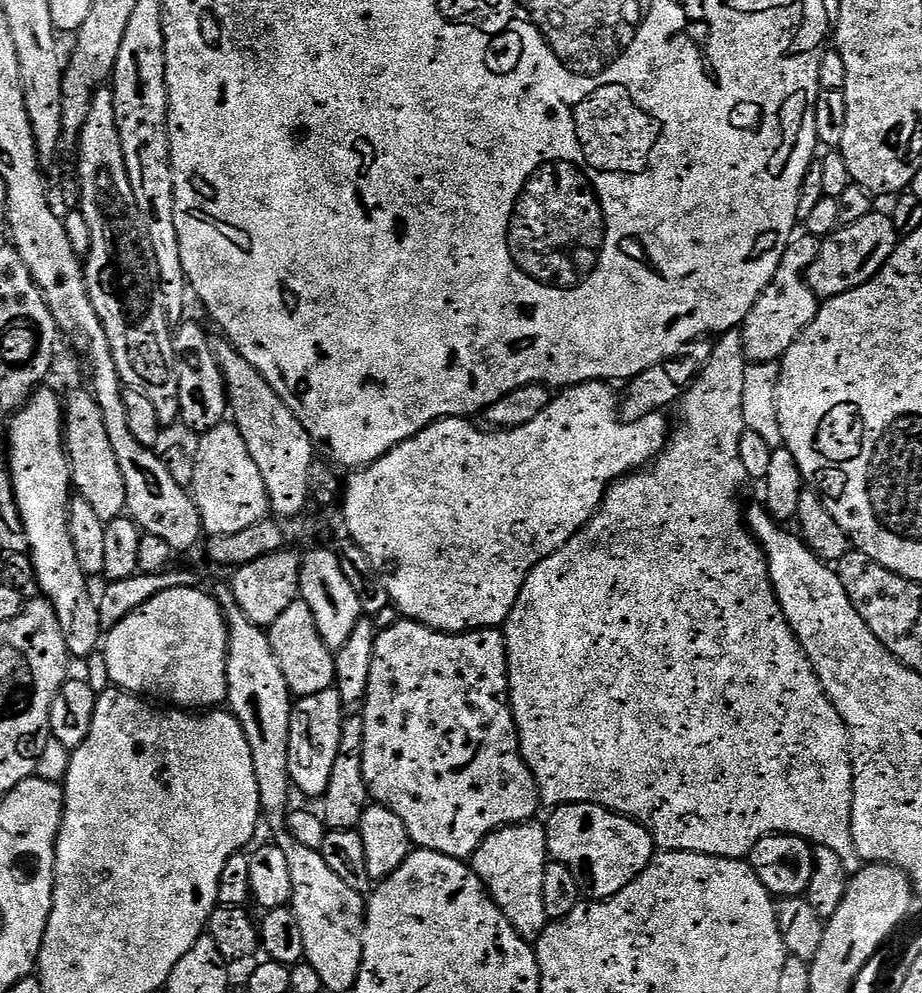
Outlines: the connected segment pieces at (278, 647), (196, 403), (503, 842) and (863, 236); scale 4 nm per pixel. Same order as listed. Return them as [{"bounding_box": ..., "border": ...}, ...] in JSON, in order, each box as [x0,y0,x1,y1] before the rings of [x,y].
[{"bounding_box":[267,599,336,697],"border":[[[296,599],[267,629],[267,634],[293,697],[322,694],[322,690],[335,685],[336,657],[333,649],[329,648],[328,643],[322,638],[318,630],[318,622],[314,618],[314,610],[305,600]]]},{"bounding_box":[174,324,230,434],"border":[[[200,324],[179,325],[174,336],[176,358],[180,374],[180,420],[196,434],[214,430],[225,423],[230,412],[227,382],[214,344],[208,341],[208,332]]]},{"bounding_box":[470,822,550,942],"border":[[[540,822],[509,824],[490,833],[470,861],[470,867],[478,874],[493,902],[522,939],[529,942],[535,942],[550,922],[546,906],[542,906],[542,874],[546,874],[549,862],[548,830]]]},{"bounding_box":[808,210,901,301],"border":[[[873,210],[866,214],[866,218],[858,218],[858,222],[837,228],[820,240],[820,249],[808,271],[810,290],[825,301],[870,282],[882,270],[882,266],[886,266],[901,239],[887,211]]]}]

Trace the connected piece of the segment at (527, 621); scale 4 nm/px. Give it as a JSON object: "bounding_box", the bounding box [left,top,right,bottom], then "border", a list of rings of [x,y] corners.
{"bounding_box":[502,330,862,877],"border":[[[733,330],[733,331],[730,331],[730,332],[726,332],[726,333],[723,333],[723,335],[721,335],[721,336],[720,336],[720,337],[719,337],[719,339],[717,339],[717,340],[720,340],[720,341],[718,341],[718,342],[717,342],[717,344],[715,344],[715,343],[713,343],[713,344],[712,344],[712,345],[711,345],[711,349],[712,349],[712,353],[711,353],[711,354],[710,354],[710,358],[709,358],[709,359],[708,359],[708,360],[707,360],[707,361],[706,361],[706,363],[704,363],[704,369],[703,369],[703,370],[702,370],[702,371],[701,371],[701,372],[700,372],[700,377],[699,377],[699,378],[698,378],[698,379],[696,379],[696,381],[695,381],[695,382],[693,382],[693,383],[692,383],[692,386],[691,386],[691,388],[689,388],[689,389],[688,389],[688,391],[687,391],[687,392],[685,392],[685,393],[684,393],[684,398],[683,398],[683,401],[682,401],[682,403],[681,403],[681,404],[680,404],[680,405],[679,405],[679,408],[680,408],[680,407],[681,407],[681,408],[680,408],[680,428],[681,428],[681,430],[682,430],[682,431],[684,431],[684,432],[680,432],[680,433],[678,433],[678,434],[677,434],[677,436],[676,436],[676,433],[675,433],[675,435],[673,435],[673,436],[672,436],[672,437],[671,437],[671,439],[669,439],[669,441],[668,441],[668,443],[667,443],[667,444],[665,444],[665,446],[664,446],[664,450],[663,450],[663,452],[661,452],[661,453],[660,453],[660,455],[659,455],[659,456],[657,456],[657,457],[656,457],[656,459],[655,459],[655,460],[653,460],[653,461],[652,461],[652,463],[651,463],[651,464],[649,464],[649,465],[647,465],[647,467],[645,467],[645,468],[644,468],[644,469],[643,469],[643,470],[641,470],[641,471],[639,471],[639,472],[634,472],[634,473],[631,473],[631,474],[629,474],[629,475],[627,475],[627,476],[624,476],[624,477],[623,477],[623,478],[621,478],[621,480],[617,480],[617,481],[616,481],[616,483],[615,483],[615,484],[613,484],[613,485],[612,485],[612,487],[611,487],[611,488],[609,488],[609,489],[608,489],[608,492],[607,492],[607,494],[605,494],[605,496],[604,496],[604,501],[602,501],[602,502],[601,502],[601,504],[600,504],[600,509],[599,509],[599,510],[598,510],[598,511],[596,511],[596,512],[595,512],[595,513],[594,513],[594,514],[593,514],[593,516],[592,516],[592,521],[591,521],[591,522],[590,522],[590,523],[588,523],[588,525],[587,525],[587,526],[586,526],[586,527],[584,527],[584,529],[583,529],[583,530],[581,530],[581,531],[580,531],[580,532],[579,532],[579,533],[578,533],[578,534],[574,534],[574,538],[570,538],[570,542],[566,542],[566,546],[562,546],[562,547],[561,547],[561,548],[560,548],[560,549],[559,549],[559,550],[558,550],[558,551],[556,551],[556,552],[555,552],[555,553],[554,553],[554,554],[550,554],[550,555],[549,555],[549,556],[547,556],[547,557],[546,557],[546,559],[545,559],[545,560],[543,560],[543,561],[542,561],[542,562],[538,562],[538,566],[534,566],[534,570],[530,570],[530,574],[529,574],[529,575],[528,575],[528,577],[527,577],[527,578],[526,578],[526,582],[525,582],[525,583],[524,583],[524,585],[523,585],[523,586],[522,586],[522,590],[521,590],[521,591],[520,591],[520,593],[519,593],[519,594],[518,594],[518,602],[514,602],[514,610],[513,610],[513,611],[512,611],[512,612],[511,612],[511,614],[510,614],[510,615],[509,615],[509,616],[508,616],[508,621],[506,621],[506,623],[504,623],[504,625],[503,625],[503,626],[502,626],[502,631],[503,631],[503,633],[504,633],[504,645],[505,645],[505,646],[506,646],[506,650],[507,650],[507,651],[508,651],[508,699],[509,699],[509,700],[511,700],[511,701],[512,701],[512,713],[513,713],[513,714],[514,714],[514,718],[515,718],[515,719],[516,719],[516,729],[517,729],[517,730],[518,730],[518,734],[519,734],[519,735],[520,735],[520,753],[521,753],[521,754],[522,754],[522,755],[524,755],[524,761],[526,761],[526,763],[528,763],[528,765],[529,765],[529,766],[530,766],[530,770],[531,770],[531,771],[532,771],[532,773],[533,773],[533,774],[534,774],[534,778],[535,778],[535,779],[536,779],[536,781],[537,781],[537,782],[538,782],[538,790],[539,790],[539,791],[540,791],[540,799],[541,799],[541,801],[543,801],[543,803],[544,803],[544,804],[545,804],[545,805],[548,805],[548,806],[559,806],[559,805],[561,805],[561,804],[601,804],[601,805],[602,805],[602,807],[604,807],[604,808],[608,808],[608,809],[610,809],[610,810],[611,810],[611,812],[619,812],[619,813],[620,813],[620,815],[622,815],[622,816],[631,816],[631,817],[632,817],[632,819],[633,819],[633,820],[637,820],[637,822],[639,822],[639,823],[640,823],[640,824],[641,824],[641,826],[643,826],[643,828],[645,828],[645,829],[646,829],[646,830],[647,830],[647,832],[648,832],[648,833],[649,833],[649,834],[651,834],[651,835],[652,835],[652,843],[653,843],[653,845],[655,845],[655,847],[656,847],[656,848],[657,848],[657,849],[660,849],[660,850],[663,850],[663,851],[666,851],[666,852],[697,852],[697,853],[698,853],[698,854],[710,854],[710,855],[711,855],[711,856],[721,856],[721,857],[722,857],[722,858],[734,858],[734,859],[735,859],[735,860],[743,860],[743,859],[745,859],[745,858],[747,858],[747,856],[748,856],[748,855],[749,855],[749,854],[750,854],[750,850],[754,850],[754,842],[758,842],[758,841],[759,841],[759,840],[761,840],[761,839],[762,839],[762,838],[766,838],[766,837],[767,837],[767,836],[769,836],[769,835],[770,835],[770,834],[771,834],[771,832],[785,832],[785,833],[786,833],[786,834],[794,834],[794,835],[795,835],[795,836],[801,836],[801,837],[802,837],[802,839],[803,839],[803,840],[806,840],[806,841],[809,841],[809,842],[811,842],[811,843],[812,843],[812,844],[813,844],[813,845],[815,845],[815,847],[816,847],[816,848],[829,848],[829,849],[830,849],[830,850],[834,850],[834,854],[838,854],[838,858],[842,858],[842,866],[843,866],[843,867],[844,867],[844,869],[846,869],[846,871],[847,871],[847,872],[848,872],[848,875],[849,875],[849,877],[851,877],[851,876],[853,876],[853,875],[854,875],[854,874],[858,874],[858,873],[859,873],[859,872],[860,872],[860,870],[861,870],[861,867],[862,867],[862,861],[861,861],[861,858],[860,858],[860,855],[859,855],[859,854],[858,854],[858,850],[857,850],[857,849],[856,849],[856,847],[855,847],[855,846],[854,846],[854,834],[853,834],[853,833],[852,833],[852,744],[851,744],[851,742],[849,742],[849,741],[848,741],[848,731],[847,731],[847,730],[846,730],[846,726],[845,726],[845,725],[844,725],[844,723],[843,723],[843,722],[842,722],[842,718],[841,718],[841,717],[840,717],[840,715],[839,715],[839,714],[838,714],[838,710],[834,710],[834,706],[833,706],[833,705],[832,705],[832,703],[831,703],[831,702],[830,702],[830,698],[829,698],[829,697],[828,697],[828,696],[827,696],[827,694],[826,694],[826,693],[824,693],[824,687],[823,687],[823,686],[822,686],[822,685],[820,685],[820,683],[819,683],[819,682],[818,682],[818,678],[817,678],[817,677],[816,677],[816,675],[815,675],[815,674],[814,674],[814,670],[813,670],[813,669],[812,669],[812,667],[811,667],[811,666],[810,666],[810,662],[809,662],[809,661],[808,661],[808,659],[807,659],[807,658],[806,658],[806,654],[805,654],[805,653],[804,653],[804,651],[803,651],[803,650],[802,650],[802,646],[801,646],[801,645],[800,645],[800,643],[799,643],[799,642],[798,642],[798,638],[797,638],[797,637],[796,637],[796,635],[795,635],[795,634],[794,634],[794,630],[793,630],[793,629],[792,629],[792,627],[791,627],[791,626],[790,626],[790,622],[786,622],[786,614],[785,614],[785,613],[784,613],[784,611],[783,611],[783,610],[782,610],[782,606],[781,606],[781,605],[780,605],[780,602],[779,602],[779,600],[778,600],[778,598],[777,598],[777,597],[776,597],[776,590],[775,590],[775,588],[774,588],[774,586],[773,586],[773,585],[772,585],[772,579],[771,579],[771,578],[770,578],[770,574],[769,574],[769,573],[768,573],[768,559],[767,559],[767,558],[765,558],[765,557],[764,557],[764,552],[763,552],[763,551],[762,551],[762,549],[760,549],[760,543],[758,543],[758,541],[756,541],[756,537],[755,537],[755,536],[753,536],[753,535],[752,535],[752,533],[751,533],[751,531],[750,531],[750,529],[749,529],[749,527],[748,527],[748,525],[747,525],[747,523],[746,523],[746,512],[745,512],[745,509],[744,509],[744,508],[743,508],[743,507],[742,507],[742,508],[741,508],[741,509],[740,509],[740,491],[742,491],[742,490],[743,490],[743,488],[744,488],[744,484],[745,484],[745,485],[747,485],[747,484],[748,484],[748,483],[749,483],[749,478],[748,478],[748,475],[747,475],[747,474],[746,474],[746,470],[745,470],[745,469],[744,469],[744,467],[743,467],[743,466],[742,466],[742,458],[738,458],[738,442],[739,442],[739,441],[740,441],[740,439],[741,439],[741,438],[742,438],[742,434],[743,434],[743,433],[744,433],[744,431],[745,431],[745,430],[746,430],[746,429],[745,429],[745,426],[744,426],[744,422],[743,422],[743,416],[742,416],[742,388],[743,388],[743,386],[744,386],[744,385],[745,385],[745,375],[746,375],[746,370],[747,370],[747,368],[748,368],[748,365],[749,365],[749,363],[750,363],[750,361],[749,361],[749,359],[748,359],[748,357],[747,357],[747,356],[745,356],[745,355],[744,355],[744,337],[743,337],[743,335],[741,335],[741,333],[740,333],[740,332],[739,332],[739,331],[736,331],[736,330]]]}

